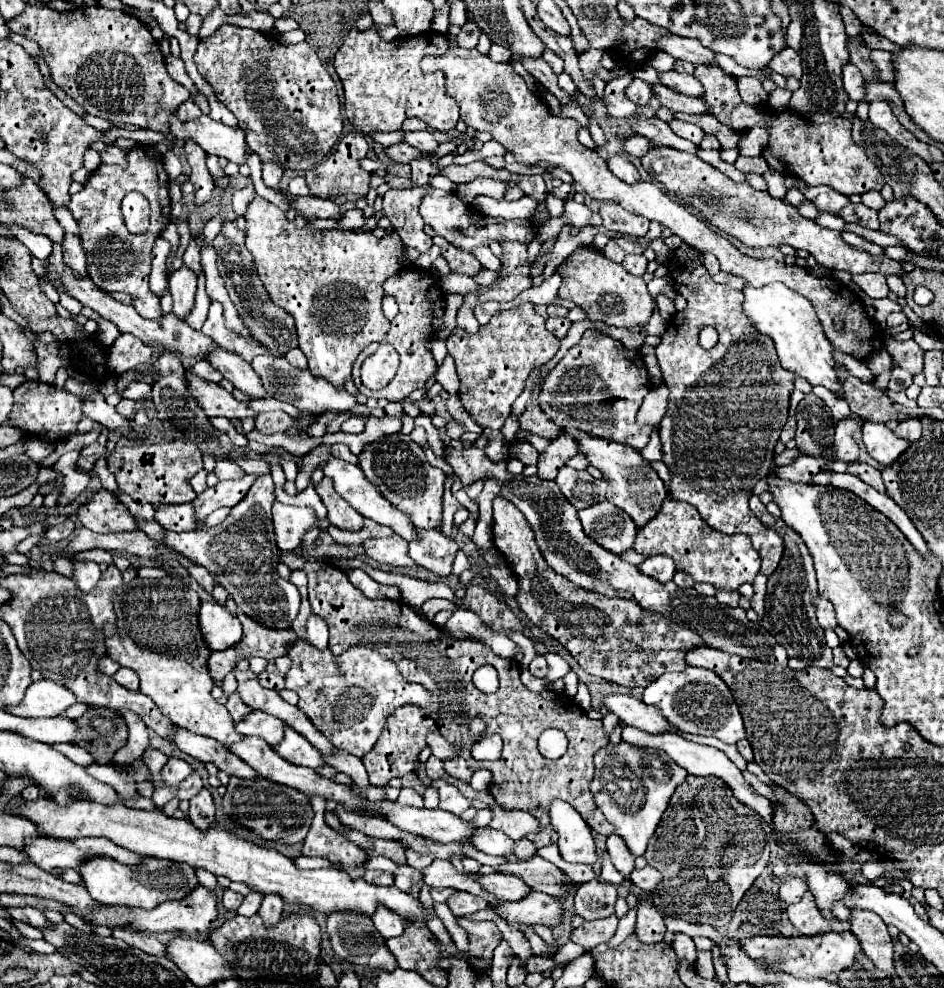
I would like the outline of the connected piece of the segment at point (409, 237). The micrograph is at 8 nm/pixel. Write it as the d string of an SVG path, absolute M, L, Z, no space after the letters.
M431 185L415 187L411 191L387 191L383 197L383 215L391 219L403 245L425 253L433 243L423 231L423 219L419 215L419 203Z

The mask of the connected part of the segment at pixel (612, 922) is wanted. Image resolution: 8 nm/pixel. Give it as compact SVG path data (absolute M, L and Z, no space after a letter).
M611 915L609 919L595 919L595 921L585 921L581 927L573 929L569 935L569 941L579 943L585 947L585 951L593 949L599 943L607 943L617 929L617 917Z

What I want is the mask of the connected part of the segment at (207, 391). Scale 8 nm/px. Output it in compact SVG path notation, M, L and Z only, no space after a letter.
M187 371L189 389L195 395L195 399L201 403L205 413L209 417L225 417L233 423L241 423L243 419L257 419L257 413L249 409L247 403L237 401L229 391L219 387L217 383L207 383Z

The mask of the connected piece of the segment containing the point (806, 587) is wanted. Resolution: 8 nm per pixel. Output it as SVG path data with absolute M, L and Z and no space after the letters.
M751 495L749 499L751 511L765 523L769 529L777 531L785 541L785 555L777 567L777 571L769 577L767 583L767 595L765 595L765 615L761 619L761 625L777 639L779 645L783 645L789 653L789 657L797 657L805 661L807 665L815 667L833 667L833 655L831 647L825 643L825 631L817 623L815 617L815 597L817 597L817 579L813 571L813 557L809 555L809 549L805 547L803 539L787 527L781 519L767 513L765 505L761 503L759 495Z

